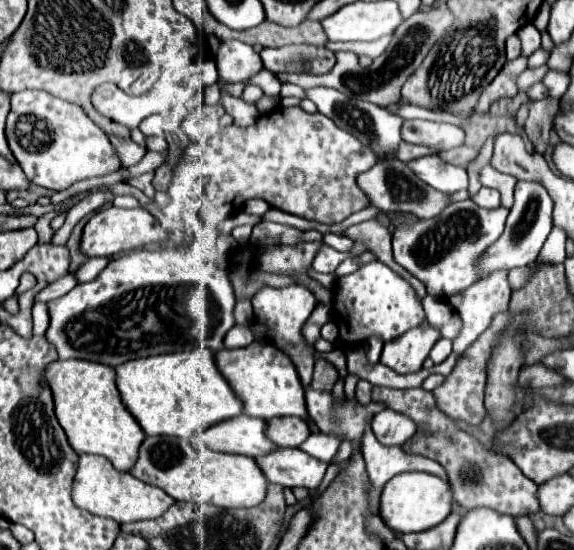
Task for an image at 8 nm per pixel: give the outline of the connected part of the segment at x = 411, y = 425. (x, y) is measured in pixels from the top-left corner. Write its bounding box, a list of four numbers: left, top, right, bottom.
[372,408,416,446]

